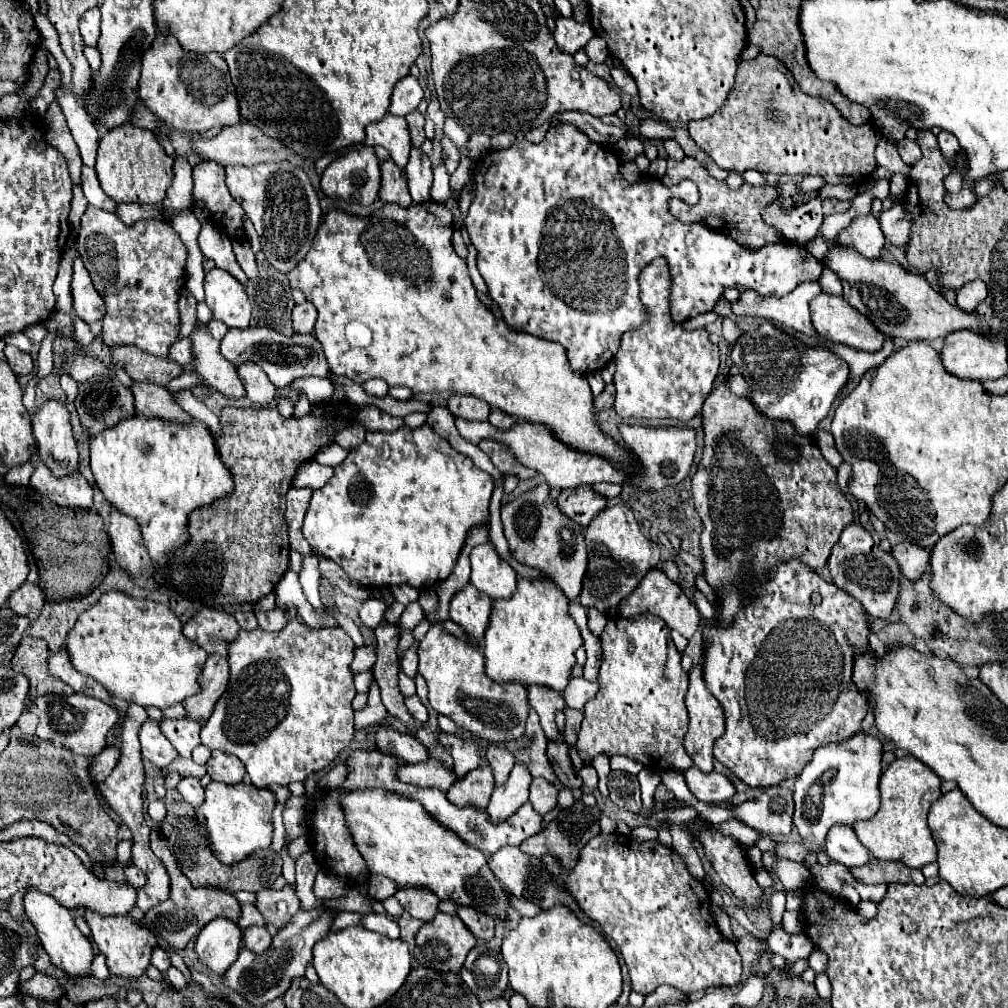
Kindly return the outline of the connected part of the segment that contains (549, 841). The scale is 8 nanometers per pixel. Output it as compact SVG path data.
M576 801L570 809L564 809L558 813L556 819L552 819L544 831L540 831L538 835L522 841L520 849L528 855L534 855L534 857L540 857L544 853L550 853L558 859L562 859L562 865L566 869L572 869L574 863L578 861L578 851L592 839L600 833L600 809L598 807L588 807L588 805L582 805L580 801Z

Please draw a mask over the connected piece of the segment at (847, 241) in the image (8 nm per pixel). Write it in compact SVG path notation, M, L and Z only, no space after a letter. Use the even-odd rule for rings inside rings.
M864 215L852 221L850 227L846 227L836 243L840 247L852 247L854 251L858 251L860 255L864 255L866 259L882 259L882 251L884 251L884 235L880 229L880 223L874 215Z

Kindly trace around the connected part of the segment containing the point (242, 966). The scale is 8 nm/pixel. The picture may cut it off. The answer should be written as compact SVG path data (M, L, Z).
M320 907L316 911L300 909L292 917L292 921L284 929L278 931L278 935L272 939L272 947L266 953L256 955L256 953L248 951L246 947L242 947L238 961L232 967L228 967L228 971L222 975L222 983L228 989L240 993L254 1007L262 1007L264 1003L280 997L290 987L290 981L294 977L304 975L304 969L306 969L308 961L312 959L314 945L330 931L332 917L334 917L334 913L326 911L324 907Z

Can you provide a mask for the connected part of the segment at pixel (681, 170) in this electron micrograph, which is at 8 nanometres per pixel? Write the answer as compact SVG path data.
M684 157L682 161L668 159L668 169L666 175L662 177L664 185L676 185L682 179L690 179L698 185L700 191L700 201L696 205L688 205L680 199L670 199L670 213L678 221L696 221L696 223L706 223L708 227L732 237L736 243L740 243L748 251L756 251L760 247L766 247L768 243L784 243L786 239L782 233L778 233L776 227L768 225L762 219L764 207L772 205L778 201L776 187L752 187L752 185L742 185L738 189L730 189L726 181L714 179L702 163L698 163L694 157Z

